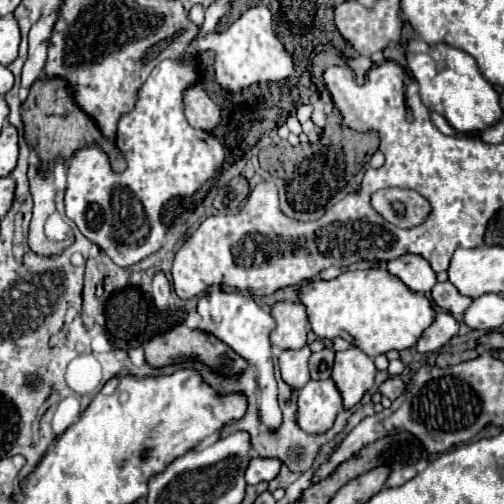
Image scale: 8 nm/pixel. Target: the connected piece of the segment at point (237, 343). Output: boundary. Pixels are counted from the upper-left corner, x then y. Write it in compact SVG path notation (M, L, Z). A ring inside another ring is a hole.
M214 289L200 297L198 313L202 315L200 329L206 333L216 335L220 341L230 345L238 355L242 355L248 363L258 369L258 385L260 385L260 419L268 431L278 429L282 421L282 411L276 401L276 379L274 379L274 365L272 365L272 345L270 345L270 331L276 327L272 315L262 309L250 295L242 295L238 291L224 291Z

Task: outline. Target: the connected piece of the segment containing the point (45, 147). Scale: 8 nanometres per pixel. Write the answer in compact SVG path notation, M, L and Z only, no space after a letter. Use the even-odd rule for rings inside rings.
M38 77L30 87L26 101L22 103L22 121L24 121L24 137L28 145L40 153L42 169L48 169L56 157L70 159L74 151L92 143L98 143L108 153L112 169L116 173L126 169L126 159L122 159L122 153L118 151L114 139L106 139L102 131L98 131L98 125L94 123L94 119L90 119L90 115L86 115L78 107L78 103L74 103L74 93L70 91L64 79Z

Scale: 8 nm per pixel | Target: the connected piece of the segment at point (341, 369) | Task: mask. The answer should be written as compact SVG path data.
M352 345L350 349L336 353L332 379L336 381L342 393L346 409L360 403L362 395L374 385L374 375L376 375L374 361L358 347Z

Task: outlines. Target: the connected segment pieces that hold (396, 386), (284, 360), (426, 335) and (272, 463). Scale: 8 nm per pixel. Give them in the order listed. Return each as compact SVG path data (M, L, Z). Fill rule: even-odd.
M390 377L390 379L386 379L380 387L378 387L378 391L380 391L380 395L386 395L390 401L394 401L402 391L404 391L404 383L402 383L402 379L400 377Z
M302 347L298 351L282 351L280 355L280 369L282 369L282 379L290 385L290 387L304 387L310 381L310 373L308 373L308 359L310 359L312 351L310 347Z
M440 311L436 315L436 321L422 333L422 337L418 339L416 343L416 349L420 353L430 353L430 351L438 351L444 343L448 343L456 333L458 333L460 325L458 321L446 313L446 311Z
M254 457L246 469L246 481L250 485L256 485L256 483L270 483L278 471L280 471L282 463L278 463L278 459L266 459L266 457Z

